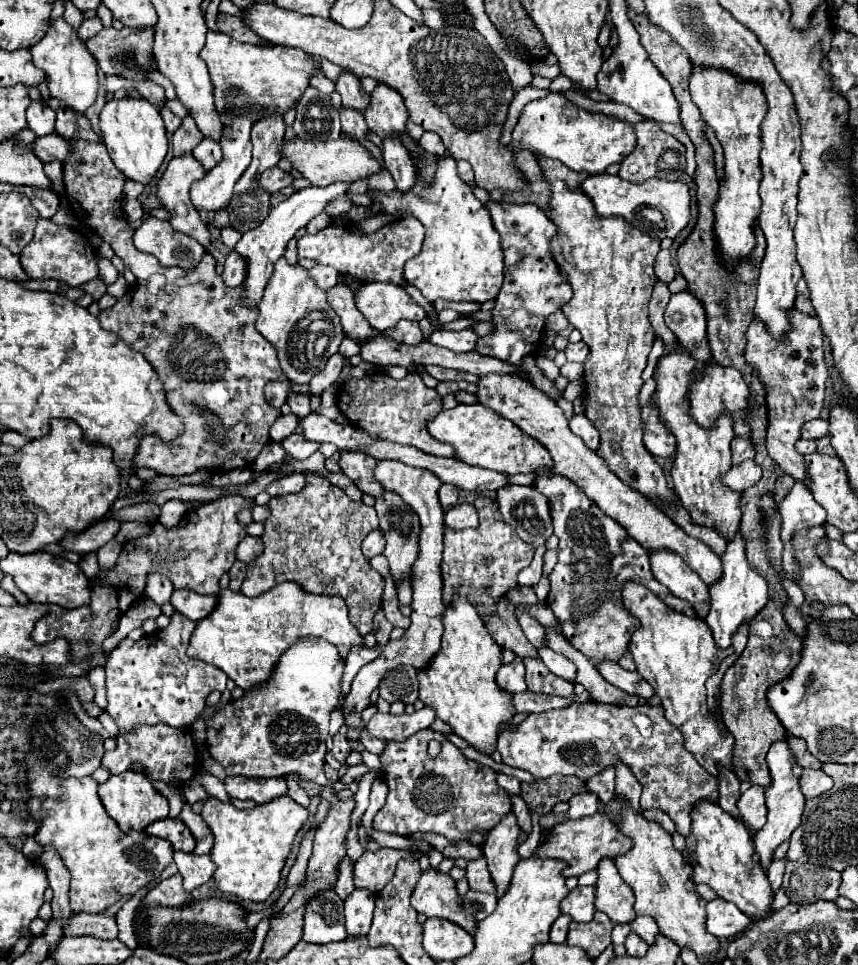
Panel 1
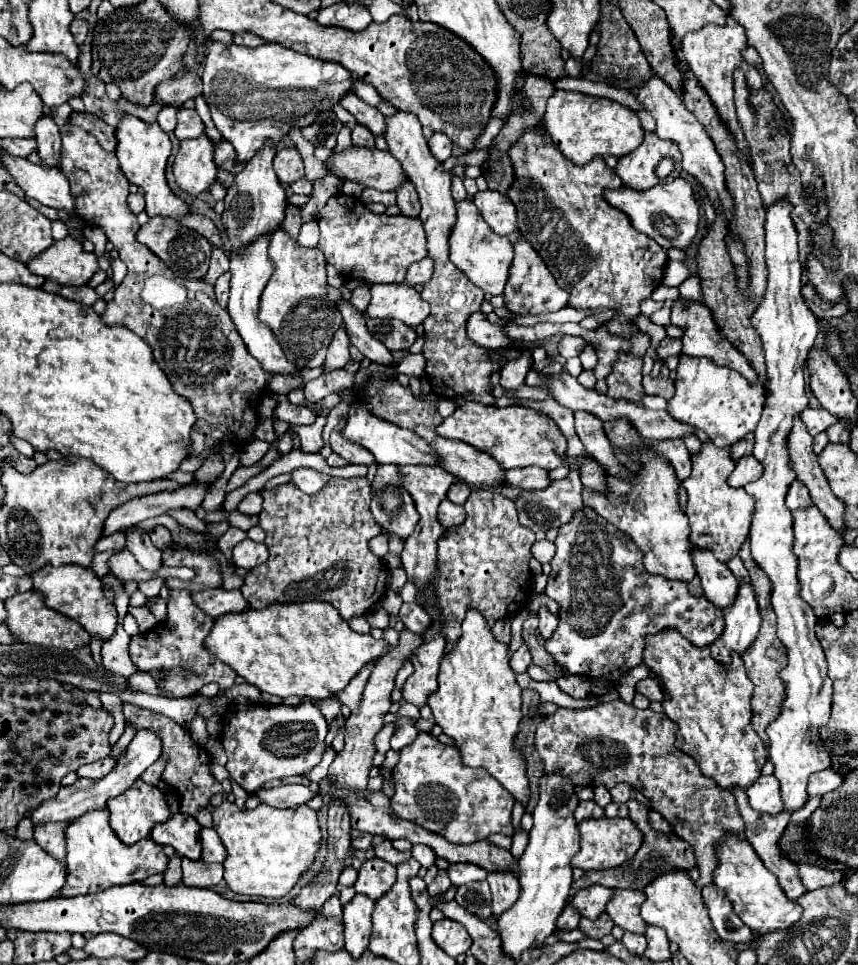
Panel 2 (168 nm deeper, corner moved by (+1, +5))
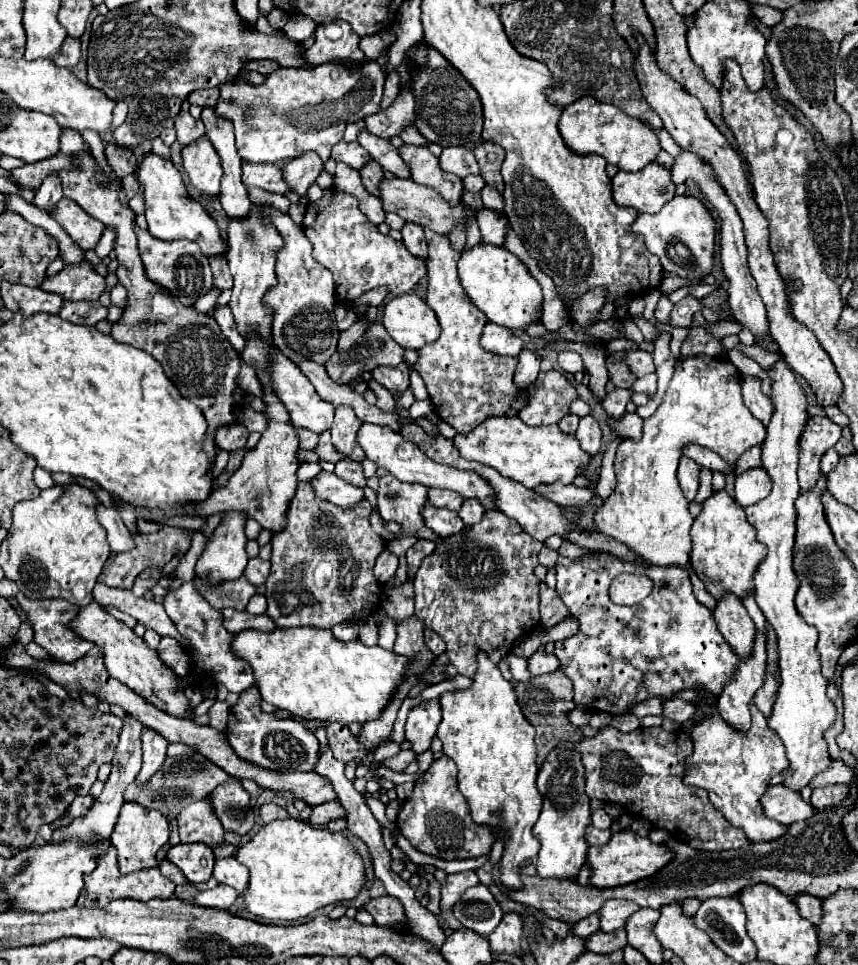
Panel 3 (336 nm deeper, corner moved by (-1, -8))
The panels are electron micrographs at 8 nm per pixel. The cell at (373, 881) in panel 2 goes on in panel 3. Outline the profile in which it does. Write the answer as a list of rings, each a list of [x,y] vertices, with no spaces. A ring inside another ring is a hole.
[[[381,895],[371,899],[369,903],[363,905],[375,919],[375,925],[387,927],[393,923],[403,923],[405,915],[403,915],[403,905],[393,897],[393,895]]]

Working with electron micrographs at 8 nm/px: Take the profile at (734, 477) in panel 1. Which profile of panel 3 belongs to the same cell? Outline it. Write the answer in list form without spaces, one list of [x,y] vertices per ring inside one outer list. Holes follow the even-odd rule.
[[[761,467],[747,469],[735,479],[735,501],[741,507],[759,503],[769,495],[769,491],[771,491],[771,479]]]

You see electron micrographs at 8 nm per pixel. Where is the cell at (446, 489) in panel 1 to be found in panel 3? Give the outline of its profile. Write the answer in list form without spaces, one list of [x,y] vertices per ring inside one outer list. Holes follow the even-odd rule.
[[[467,499],[463,503],[463,507],[459,509],[459,517],[463,519],[465,525],[475,525],[479,523],[479,519],[483,517],[483,505],[479,503],[479,499]]]

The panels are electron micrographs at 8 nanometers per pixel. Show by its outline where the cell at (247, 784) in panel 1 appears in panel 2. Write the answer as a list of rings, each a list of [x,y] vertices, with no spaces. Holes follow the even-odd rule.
[[[283,784],[275,788],[261,788],[255,792],[255,796],[275,808],[297,808],[307,804],[315,794],[303,784]]]

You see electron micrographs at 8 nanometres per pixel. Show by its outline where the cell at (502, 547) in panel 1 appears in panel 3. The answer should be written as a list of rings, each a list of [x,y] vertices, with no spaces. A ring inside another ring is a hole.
[[[497,509],[483,513],[477,525],[463,527],[457,535],[441,539],[435,551],[423,559],[415,577],[415,615],[425,627],[433,629],[447,645],[447,657],[459,671],[459,675],[473,677],[477,669],[477,651],[483,649],[493,663],[499,663],[503,655],[511,651],[517,637],[529,633],[539,625],[539,579],[533,575],[537,567],[537,555],[543,543],[527,535],[515,519],[505,517]]]

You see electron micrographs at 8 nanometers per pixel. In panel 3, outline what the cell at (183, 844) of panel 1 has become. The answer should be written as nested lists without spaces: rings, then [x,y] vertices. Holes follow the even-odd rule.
[[[179,843],[169,847],[167,861],[175,863],[191,883],[209,881],[215,855],[211,847],[203,847],[203,843]]]

